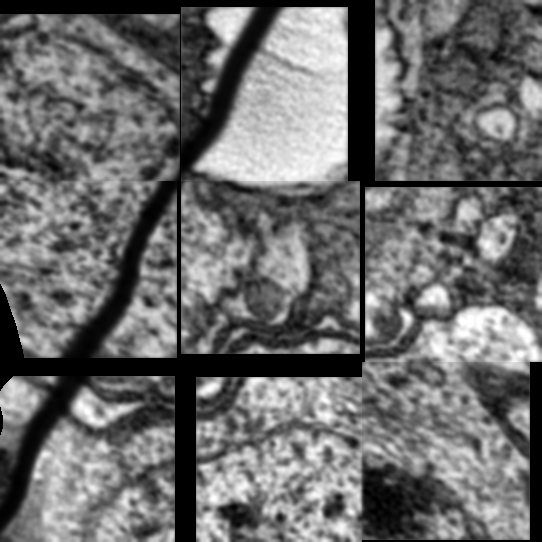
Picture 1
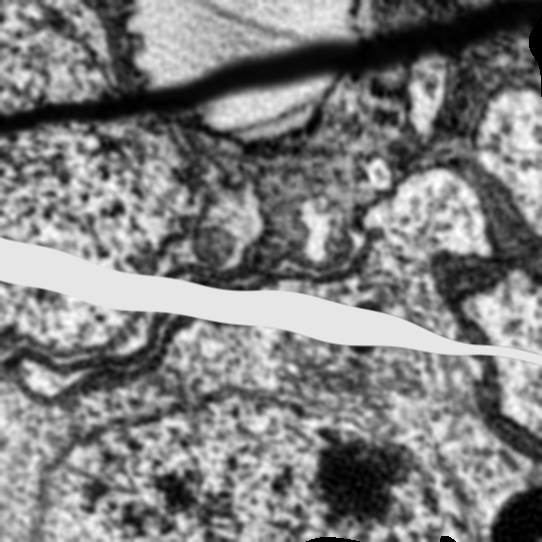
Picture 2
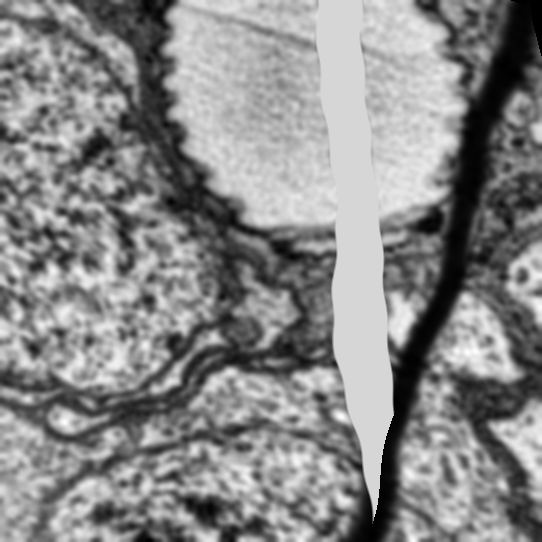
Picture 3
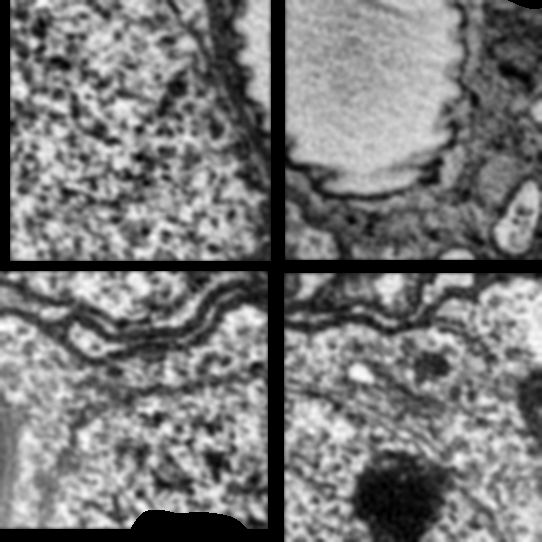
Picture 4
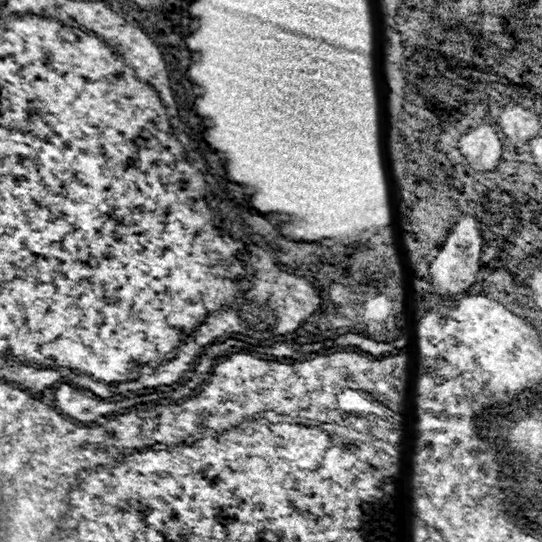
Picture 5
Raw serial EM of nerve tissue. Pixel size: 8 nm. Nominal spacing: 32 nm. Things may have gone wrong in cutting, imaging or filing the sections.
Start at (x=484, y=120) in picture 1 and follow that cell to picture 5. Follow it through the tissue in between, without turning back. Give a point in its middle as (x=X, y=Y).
(x=481, y=147)

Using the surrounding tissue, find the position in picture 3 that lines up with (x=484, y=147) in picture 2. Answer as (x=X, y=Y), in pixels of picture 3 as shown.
(x=509, y=277)

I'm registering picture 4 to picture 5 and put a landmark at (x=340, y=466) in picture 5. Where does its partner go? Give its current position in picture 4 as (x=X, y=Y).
(x=343, y=436)

